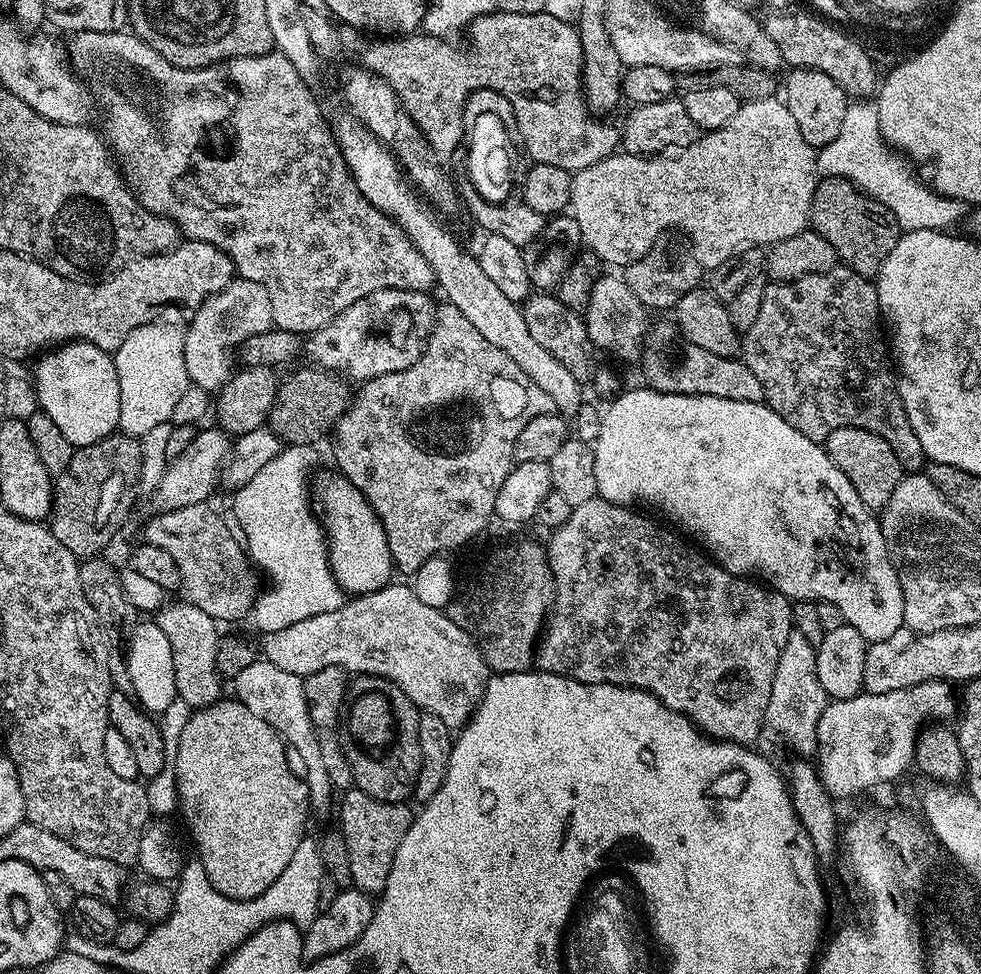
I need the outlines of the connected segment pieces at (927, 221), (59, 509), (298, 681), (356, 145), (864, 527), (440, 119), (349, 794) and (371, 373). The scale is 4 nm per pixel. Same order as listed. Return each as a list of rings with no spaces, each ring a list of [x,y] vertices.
[[[852,102],[842,118],[842,130],[838,138],[819,149],[816,167],[821,177],[834,176],[855,184],[860,191],[885,204],[901,229],[948,230],[951,224],[961,223],[962,205],[958,200],[942,196],[927,183],[924,184],[912,173],[913,165],[903,155],[897,154],[885,144],[876,117],[876,106],[872,102]]]
[[[115,432],[90,446],[75,449],[70,466],[54,482],[52,511],[48,527],[58,542],[66,546],[77,558],[92,558],[99,555],[114,536],[114,524],[120,513],[129,512],[138,495],[139,480],[142,475],[142,444],[134,436]]]
[[[257,658],[253,664],[246,666],[242,674],[234,677],[236,684],[235,699],[246,706],[246,710],[258,714],[262,722],[266,722],[276,732],[276,735],[286,741],[287,747],[300,755],[304,768],[308,771],[306,783],[308,786],[308,799],[311,807],[328,808],[333,807],[334,785],[326,768],[326,762],[322,760],[322,746],[316,728],[310,718],[310,710],[304,693],[304,680],[294,674],[286,674],[286,670],[278,670],[270,661]]]
[[[345,115],[338,117],[336,124],[334,120],[334,135],[336,144],[340,147],[340,153],[344,155],[348,171],[352,173],[352,181],[358,186],[360,193],[378,211],[391,216],[396,225],[408,235],[410,242],[414,242],[414,246],[422,254],[422,258],[426,258],[426,262],[430,262],[435,283],[438,288],[440,284],[441,290],[444,291],[443,299],[458,310],[462,310],[462,314],[466,314],[466,318],[474,326],[474,330],[478,330],[478,334],[482,334],[482,338],[486,338],[486,342],[494,342],[494,346],[498,346],[498,350],[502,350],[510,358],[514,358],[514,362],[518,362],[518,366],[522,366],[522,370],[530,378],[530,382],[538,385],[544,393],[550,394],[553,409],[559,415],[570,418],[582,402],[581,381],[576,380],[574,374],[570,374],[570,370],[566,370],[566,366],[562,366],[562,362],[558,362],[558,358],[554,358],[554,354],[550,354],[550,350],[542,350],[542,346],[538,346],[535,332],[531,332],[526,326],[526,318],[521,305],[515,300],[506,298],[506,294],[502,294],[502,290],[498,290],[498,286],[493,280],[482,271],[479,259],[473,253],[471,256],[470,253],[463,252],[459,242],[440,225],[439,220],[432,214],[433,209],[431,207],[428,209],[423,204],[425,201],[418,195],[417,189],[406,179],[397,157],[390,151],[389,146],[381,143],[381,140],[353,115]]]
[[[647,386],[636,388],[633,392],[624,392],[612,405],[607,409],[606,407],[602,412],[602,419],[600,421],[600,433],[594,445],[596,457],[594,458],[594,478],[596,479],[596,490],[598,496],[604,500],[609,500],[612,504],[625,505],[625,506],[640,506],[636,504],[644,503],[648,508],[657,508],[664,516],[669,516],[676,524],[681,524],[690,535],[696,540],[701,540],[704,543],[703,551],[710,554],[711,559],[715,563],[723,566],[726,571],[733,572],[735,576],[743,576],[745,578],[759,578],[761,581],[766,582],[767,587],[774,588],[776,591],[788,597],[789,601],[795,602],[798,600],[814,600],[826,604],[833,604],[843,616],[843,619],[850,626],[854,626],[854,630],[858,630],[858,634],[862,634],[862,638],[869,642],[878,640],[885,640],[890,638],[899,630],[904,627],[904,599],[902,598],[902,586],[898,582],[898,574],[892,565],[892,559],[888,556],[888,547],[882,538],[882,530],[880,529],[879,519],[875,515],[869,514],[870,509],[862,502],[862,498],[858,498],[858,490],[854,490],[854,486],[850,486],[850,482],[846,478],[846,474],[842,474],[842,470],[838,470],[838,466],[832,464],[827,451],[817,441],[806,438],[798,430],[794,430],[794,426],[790,426],[790,422],[786,422],[783,418],[776,413],[767,404],[761,402],[755,404],[754,402],[738,402],[730,398],[718,398],[717,396],[679,396],[678,394],[666,394],[665,392],[653,392]]]
[[[497,10],[472,21],[471,32],[472,45],[465,52],[438,36],[409,34],[403,38],[373,39],[364,56],[364,64],[371,66],[375,74],[396,92],[399,104],[416,123],[420,135],[428,141],[433,153],[452,152],[459,144],[461,147],[466,136],[464,103],[468,100],[468,93],[483,88],[500,92],[508,99],[516,119],[515,131],[520,132],[519,143],[528,147],[527,159],[537,164],[562,166],[562,170],[575,174],[617,151],[620,128],[603,124],[600,121],[603,119],[593,115],[584,103],[584,84],[580,80],[584,51],[575,23],[554,18],[546,11],[514,14]]]
[[[355,786],[349,787],[341,796],[344,797],[341,800],[339,797],[338,800],[338,808],[340,804],[338,831],[344,837],[346,850],[350,854],[352,884],[361,892],[379,894],[384,891],[386,878],[390,878],[394,854],[398,854],[402,838],[406,838],[406,830],[412,824],[414,812],[408,809],[407,803],[382,802]]]
[[[383,288],[382,290],[374,290],[374,294],[366,294],[366,298],[358,298],[358,302],[354,302],[354,306],[346,306],[346,310],[342,310],[342,314],[338,314],[333,318],[329,324],[322,326],[317,332],[311,333],[303,341],[302,352],[303,355],[308,355],[313,365],[319,369],[324,369],[328,373],[345,374],[349,372],[350,375],[356,379],[356,382],[363,382],[366,380],[373,380],[382,374],[394,374],[398,370],[406,370],[410,366],[414,366],[414,362],[418,362],[418,358],[424,352],[424,346],[428,342],[429,336],[432,334],[432,325],[436,322],[438,315],[437,305],[432,305],[431,295],[428,292],[411,292],[410,290],[398,290],[397,288]]]

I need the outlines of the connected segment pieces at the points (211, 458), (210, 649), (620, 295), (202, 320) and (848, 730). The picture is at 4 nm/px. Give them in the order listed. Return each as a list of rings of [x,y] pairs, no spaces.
[[[211,426],[197,431],[196,437],[190,446],[174,458],[164,470],[161,481],[158,482],[155,492],[151,493],[153,509],[167,510],[181,508],[191,504],[203,504],[215,488],[220,484],[220,473],[228,463],[229,455],[234,447],[233,441],[227,432],[219,426]]]
[[[187,602],[165,603],[155,613],[154,621],[166,634],[174,658],[174,682],[177,683],[177,697],[181,704],[189,704],[193,710],[216,704],[222,699],[220,683],[222,677],[218,668],[218,642],[222,632],[218,621],[206,610]]]
[[[604,274],[594,282],[588,307],[583,309],[582,315],[584,324],[588,327],[588,336],[599,351],[601,348],[620,360],[636,362],[641,359],[642,349],[646,344],[646,333],[649,331],[648,320],[644,317],[646,309],[638,302],[638,298],[634,298],[630,286],[619,275]]]
[[[234,278],[221,292],[214,292],[191,313],[192,321],[182,332],[182,351],[186,358],[189,381],[210,394],[220,391],[232,376],[232,355],[248,338],[274,328],[270,310],[270,294],[264,284]]]
[[[927,680],[910,688],[886,691],[883,694],[861,692],[849,699],[832,700],[824,708],[816,727],[815,745],[818,746],[816,758],[817,772],[820,781],[826,786],[833,799],[848,798],[864,790],[890,782],[900,777],[910,766],[913,767],[916,755],[916,739],[922,727],[929,723],[929,718],[942,722],[944,718],[957,713],[958,700],[952,694],[953,688],[949,681]]]

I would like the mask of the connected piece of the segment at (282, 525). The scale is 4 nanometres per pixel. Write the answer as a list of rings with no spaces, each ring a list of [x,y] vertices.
[[[311,444],[285,447],[274,462],[266,462],[246,486],[234,492],[236,501],[232,508],[236,511],[251,563],[272,579],[272,585],[257,595],[250,609],[250,620],[260,627],[261,633],[286,630],[286,626],[294,626],[294,622],[314,618],[314,614],[333,612],[346,602],[345,593],[332,577],[324,530],[310,503],[308,471],[316,460],[315,450]]]

